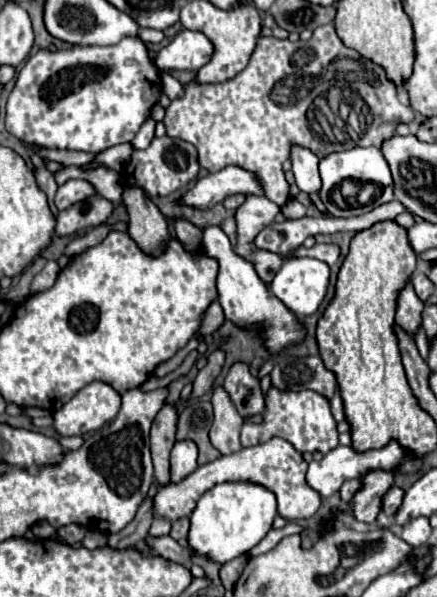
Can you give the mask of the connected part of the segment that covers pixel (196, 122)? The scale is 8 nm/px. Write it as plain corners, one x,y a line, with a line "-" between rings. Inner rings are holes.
335,23
317,27
309,41
289,41
277,37
261,37
247,69
243,69
235,79
217,85
199,85
195,81
185,85
185,95
171,101
165,109
165,127
169,137
193,143
199,151
199,163
209,173
237,165
249,173
255,173
269,201
279,207
289,199
290,185
285,179
283,161
289,157
289,145
299,143
311,149
317,157
325,157
333,151
343,151
351,147
379,147
383,139
395,135
397,123
415,121
415,113
405,105
401,91
383,75
383,69
369,59
361,57
357,51
343,45
335,31
-
361,101
361,135
343,135
349,127
351,103

